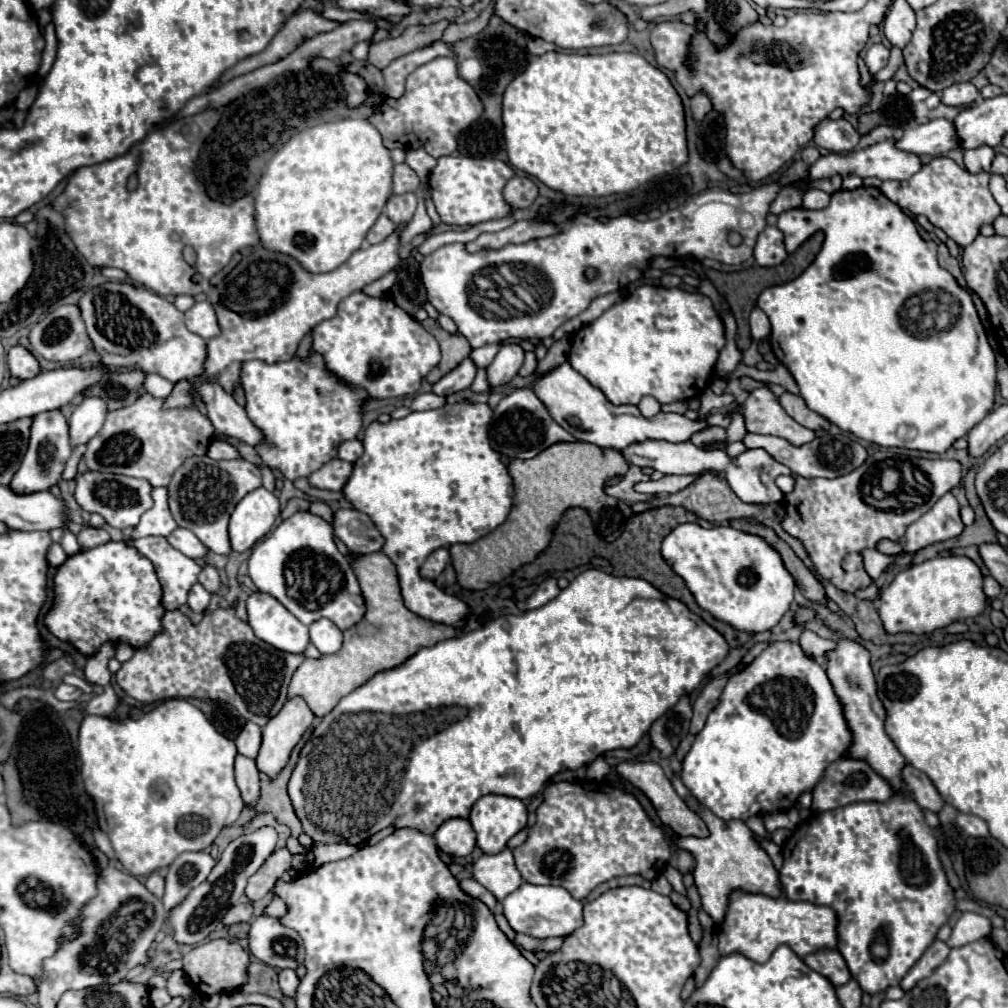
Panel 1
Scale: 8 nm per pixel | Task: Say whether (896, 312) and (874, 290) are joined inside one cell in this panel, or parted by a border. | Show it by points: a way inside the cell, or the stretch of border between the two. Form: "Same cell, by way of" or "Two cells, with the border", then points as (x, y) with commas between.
Same cell, by way of (886, 304)

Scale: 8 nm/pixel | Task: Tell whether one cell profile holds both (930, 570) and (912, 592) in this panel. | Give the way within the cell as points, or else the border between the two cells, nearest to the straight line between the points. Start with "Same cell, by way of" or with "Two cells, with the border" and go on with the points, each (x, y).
Same cell, by way of (923, 581)

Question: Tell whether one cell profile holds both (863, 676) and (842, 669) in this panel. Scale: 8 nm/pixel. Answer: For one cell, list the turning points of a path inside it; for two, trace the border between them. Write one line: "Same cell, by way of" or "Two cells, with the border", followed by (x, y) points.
Same cell, by way of (853, 672)

